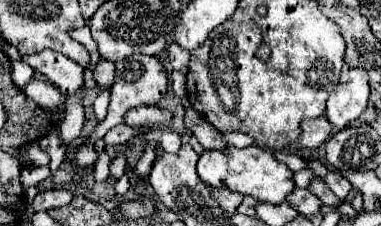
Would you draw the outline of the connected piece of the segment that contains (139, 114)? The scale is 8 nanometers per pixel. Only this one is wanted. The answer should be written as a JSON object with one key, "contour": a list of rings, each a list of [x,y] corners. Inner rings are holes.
{"contour":[[[138,106],[126,112],[124,122],[128,126],[144,126],[144,128],[154,128],[162,122],[168,122],[172,114],[168,110],[160,110],[158,106]]]}

